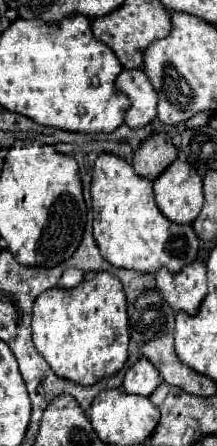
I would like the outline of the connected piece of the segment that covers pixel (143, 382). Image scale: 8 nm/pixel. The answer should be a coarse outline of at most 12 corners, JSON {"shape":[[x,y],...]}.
{"shape":[[140,357],[124,375],[124,393],[148,397],[160,385],[154,365]]}

